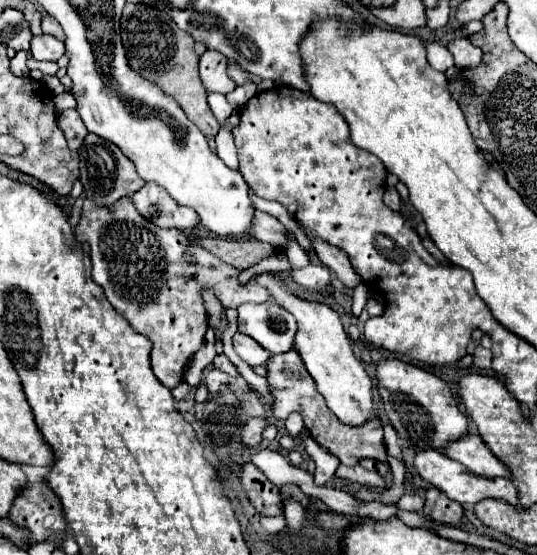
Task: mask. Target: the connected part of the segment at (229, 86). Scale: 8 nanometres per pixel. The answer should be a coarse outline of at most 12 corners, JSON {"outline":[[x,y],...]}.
{"outline":[[215,50],[201,55],[199,75],[207,91],[229,93],[235,81],[227,59]]}

